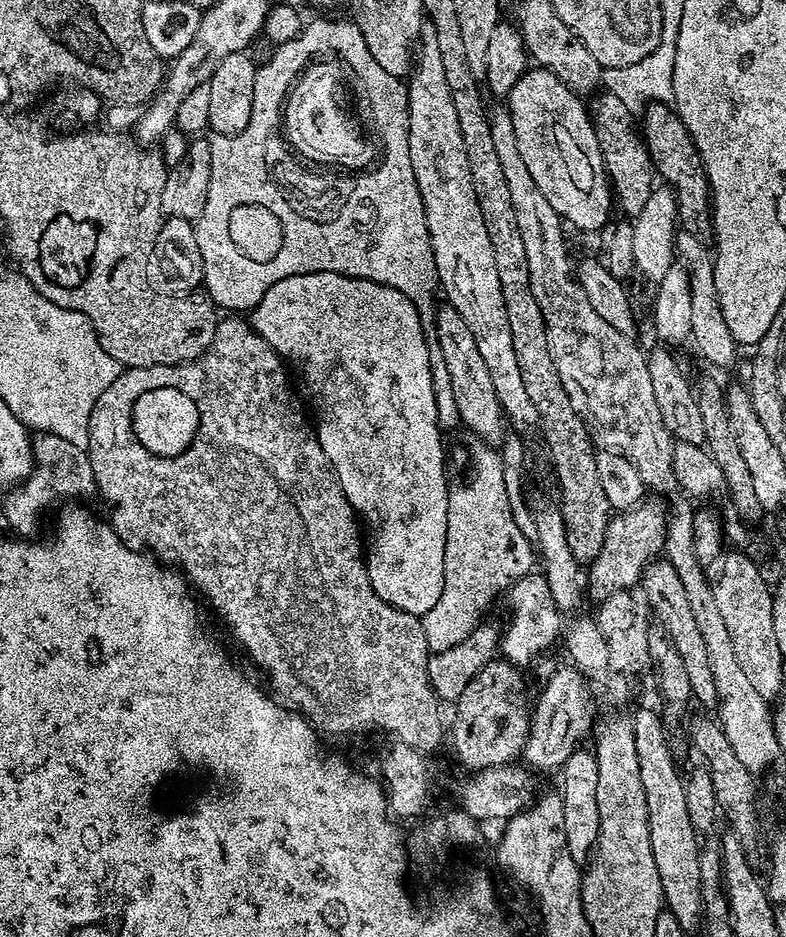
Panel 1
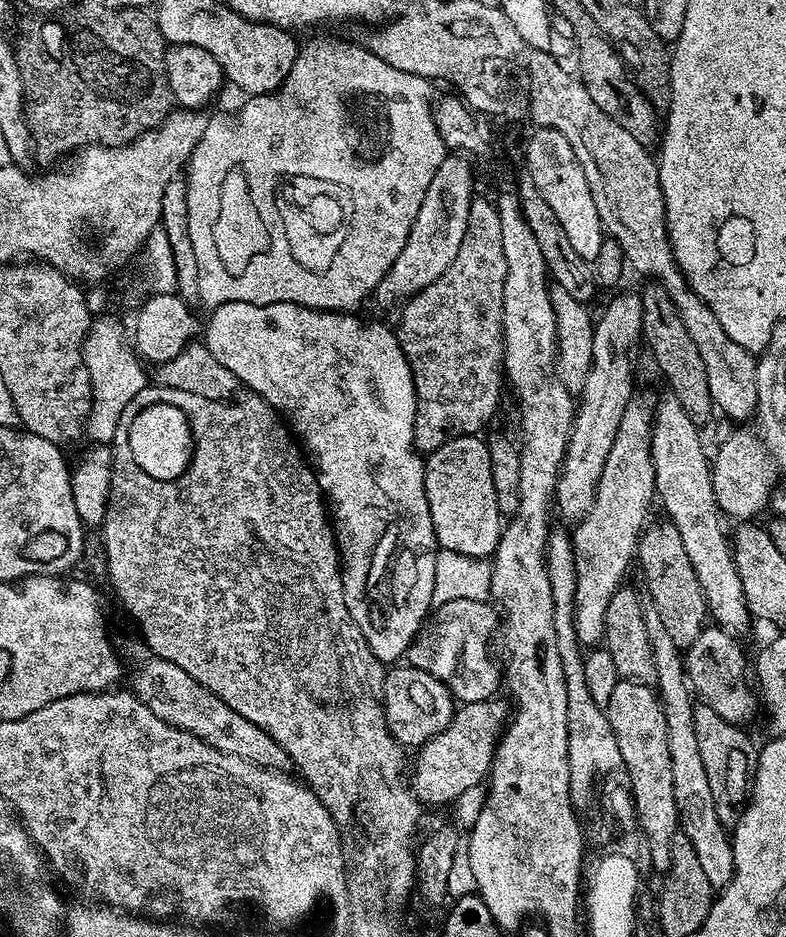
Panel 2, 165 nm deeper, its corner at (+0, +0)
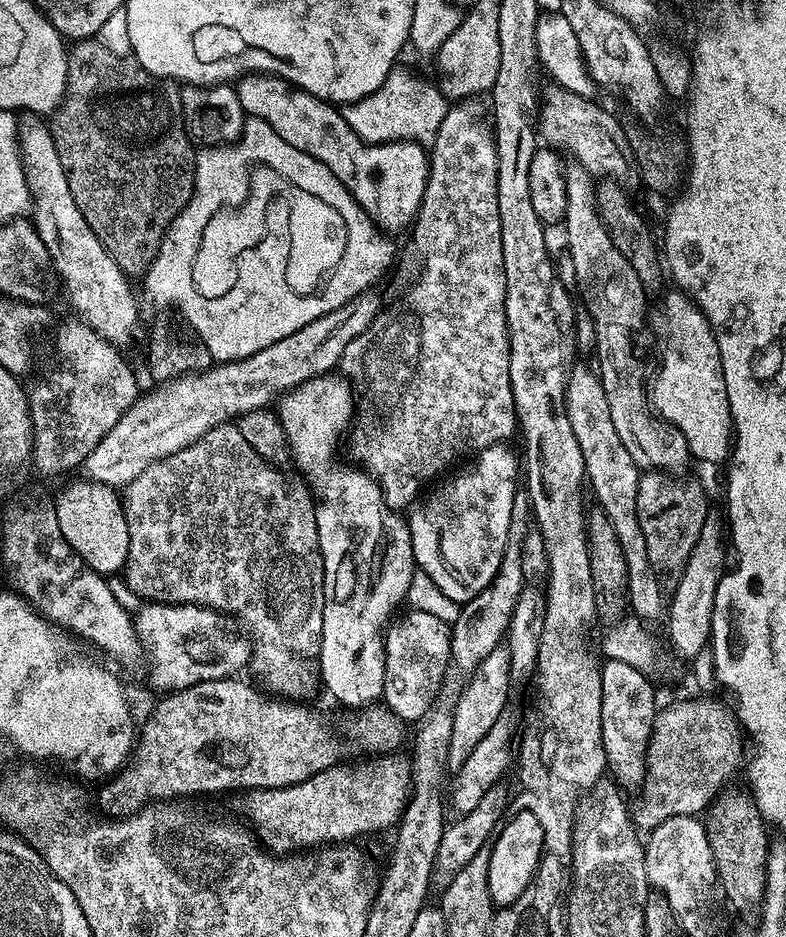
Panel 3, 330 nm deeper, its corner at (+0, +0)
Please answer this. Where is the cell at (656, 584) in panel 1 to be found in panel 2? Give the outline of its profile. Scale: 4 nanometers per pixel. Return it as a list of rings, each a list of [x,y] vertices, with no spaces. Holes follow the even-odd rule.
[[[700,702],[695,705],[693,720],[697,749],[708,777],[719,821],[726,828],[733,827],[739,819],[739,810],[747,801],[750,792],[751,777],[758,755],[756,746],[753,746],[744,732],[745,729],[724,720],[706,703]]]

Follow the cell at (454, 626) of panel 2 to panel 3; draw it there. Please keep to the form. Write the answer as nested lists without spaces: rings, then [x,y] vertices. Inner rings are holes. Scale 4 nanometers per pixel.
[[[411,610],[391,617],[384,632],[384,695],[383,703],[400,721],[419,721],[436,704],[436,694],[448,671],[452,654],[449,621]]]

